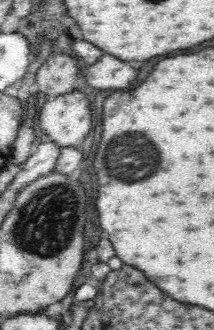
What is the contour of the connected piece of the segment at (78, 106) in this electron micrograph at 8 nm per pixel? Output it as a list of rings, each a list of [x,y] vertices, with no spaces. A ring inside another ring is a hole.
[[[70,90],[60,96],[49,97],[38,114],[40,128],[58,146],[76,147],[92,130],[90,99],[83,91]]]

